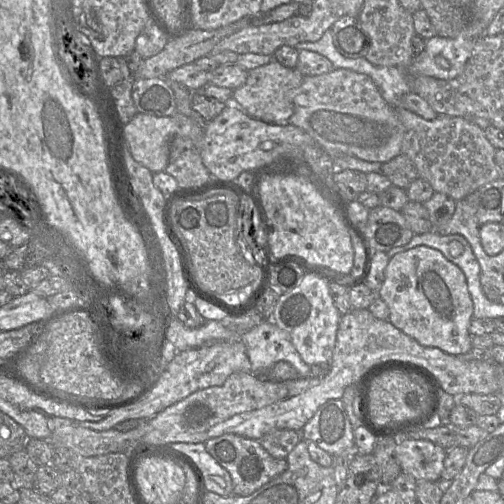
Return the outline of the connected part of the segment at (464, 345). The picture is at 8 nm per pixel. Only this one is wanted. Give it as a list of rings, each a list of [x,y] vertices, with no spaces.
[[[421,245],[392,257],[385,269],[385,280],[379,290],[379,297],[389,308],[390,323],[422,346],[436,347],[455,356],[465,355],[472,350],[469,325],[474,318],[474,306],[466,277],[463,271],[447,260],[440,251]]]

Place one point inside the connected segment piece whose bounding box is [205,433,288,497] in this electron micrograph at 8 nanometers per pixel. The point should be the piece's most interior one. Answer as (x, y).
(250, 466)

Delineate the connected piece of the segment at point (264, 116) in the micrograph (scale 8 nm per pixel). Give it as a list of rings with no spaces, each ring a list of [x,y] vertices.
[[[272,60],[248,71],[244,85],[233,90],[232,103],[256,120],[285,126],[294,113],[293,95],[303,79],[304,76],[296,68],[290,69]]]

